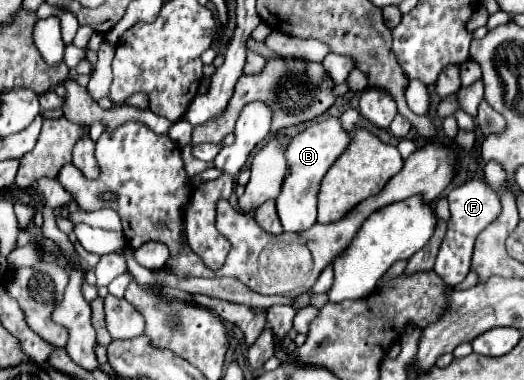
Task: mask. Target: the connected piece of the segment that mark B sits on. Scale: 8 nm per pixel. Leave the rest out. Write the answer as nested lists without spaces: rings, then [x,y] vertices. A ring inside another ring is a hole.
[[[330,117],[320,123],[312,123],[304,133],[290,139],[284,157],[288,163],[288,173],[282,181],[282,191],[276,197],[276,211],[282,221],[284,231],[306,231],[316,223],[316,195],[320,189],[320,181],[330,169],[330,165],[338,159],[340,153],[350,143],[350,135],[340,127],[336,117]]]

